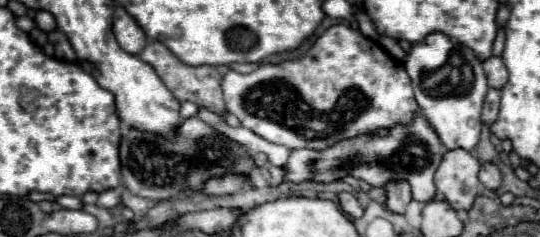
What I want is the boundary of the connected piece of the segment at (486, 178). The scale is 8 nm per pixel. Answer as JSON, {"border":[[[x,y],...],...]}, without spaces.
{"border":[[[485,163],[485,165],[481,165],[481,175],[479,175],[479,181],[481,181],[487,189],[497,191],[497,189],[501,187],[501,173],[499,173],[499,169],[497,169],[495,165]]]}

